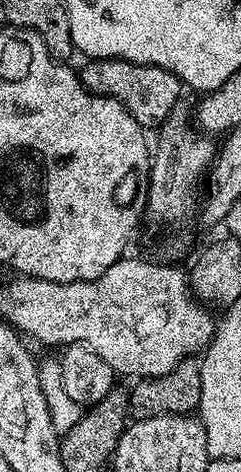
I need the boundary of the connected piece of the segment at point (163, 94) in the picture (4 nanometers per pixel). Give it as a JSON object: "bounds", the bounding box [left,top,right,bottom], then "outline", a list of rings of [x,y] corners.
{"bounds":[78,59,180,129],"outline":[[[93,59],[84,62],[84,64],[83,71],[81,67],[78,72],[78,77],[83,82],[83,86],[92,94],[108,95],[111,99],[116,99],[116,101],[125,105],[125,109],[129,109],[129,113],[145,129],[151,129],[151,127],[155,127],[154,129],[162,128],[163,122],[169,118],[180,102],[180,81],[172,71],[166,71],[163,67],[149,65],[148,63],[130,63],[124,59]]]}

